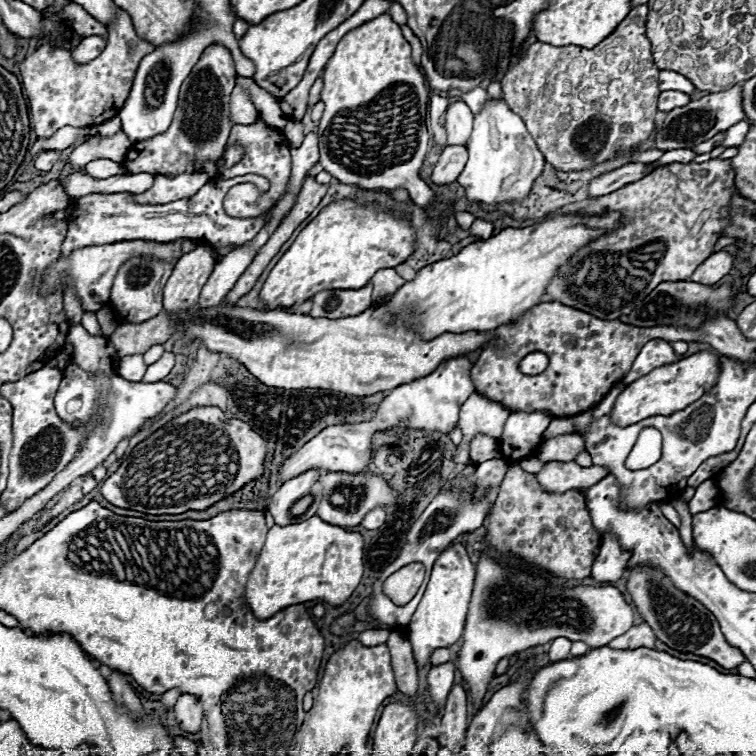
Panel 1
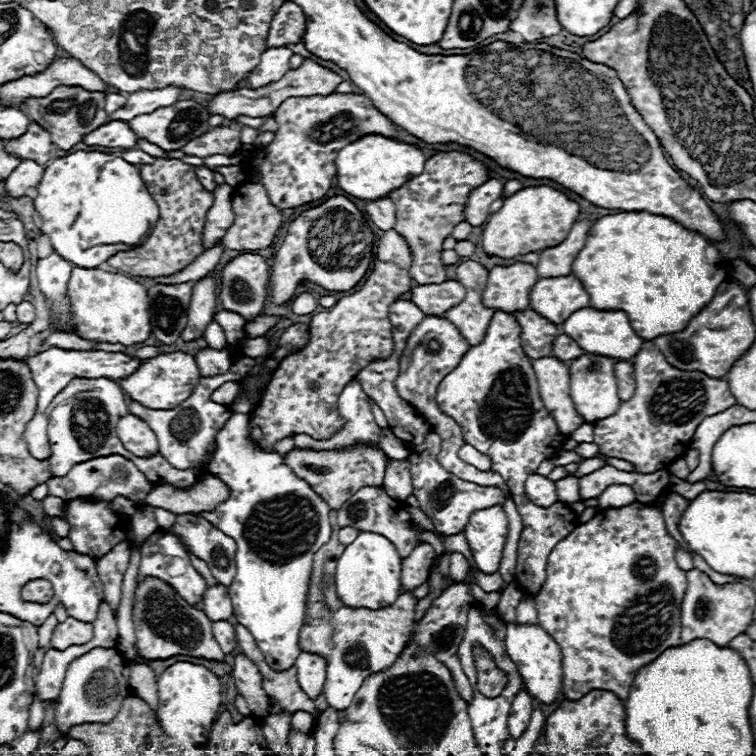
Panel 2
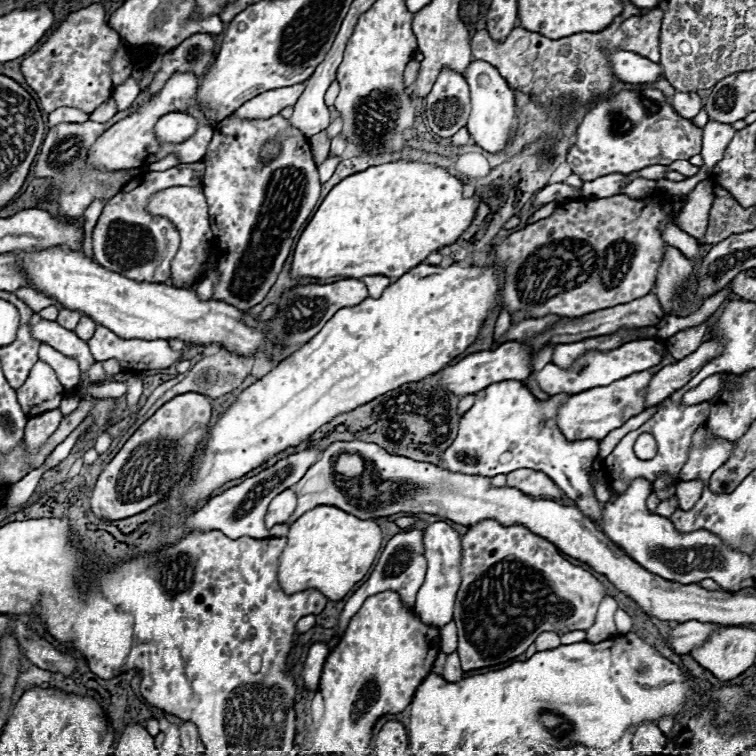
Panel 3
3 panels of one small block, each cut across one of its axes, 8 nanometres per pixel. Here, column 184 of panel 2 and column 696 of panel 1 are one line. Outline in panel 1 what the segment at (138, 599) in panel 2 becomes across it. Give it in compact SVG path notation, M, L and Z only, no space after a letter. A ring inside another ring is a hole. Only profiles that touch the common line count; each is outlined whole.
M648 566L630 570L628 592L630 592L640 616L644 618L644 622L648 622L652 626L658 640L664 642L666 646L680 650L680 652L692 652L698 656L706 656L724 668L736 668L744 662L744 654L726 642L726 638L718 626L718 620L712 616L712 612L708 612L692 596L678 590L670 582L670 578L666 578L662 572L648 568Z

